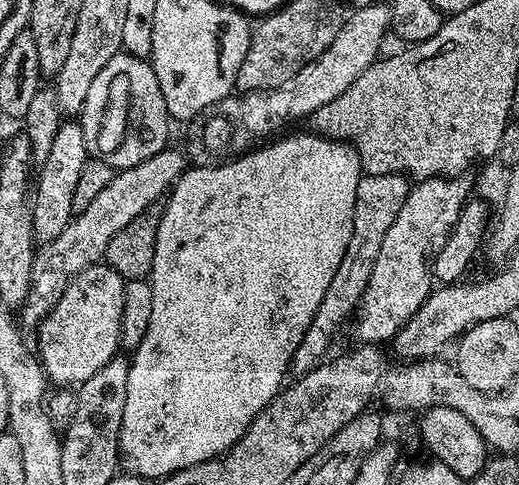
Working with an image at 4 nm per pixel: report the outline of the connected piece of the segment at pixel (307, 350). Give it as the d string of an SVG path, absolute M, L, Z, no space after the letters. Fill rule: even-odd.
M402 174L364 175L360 179L357 202L353 206L353 234L349 234L345 258L341 258L341 266L337 266L337 274L333 274L333 282L329 282L329 290L325 290L325 298L321 298L321 306L317 306L317 314L313 322L309 322L309 330L305 330L305 338L301 338L291 359L290 371L295 372L296 377L304 376L318 364L324 363L335 331L358 309L365 294L365 286L369 286L369 274L373 274L373 266L377 263L381 242L385 239L389 226L393 226L393 218L397 218L408 191L408 177Z

